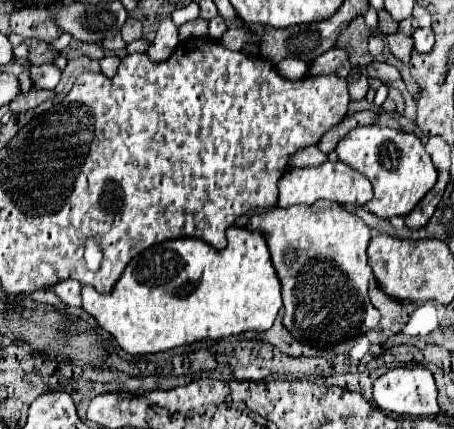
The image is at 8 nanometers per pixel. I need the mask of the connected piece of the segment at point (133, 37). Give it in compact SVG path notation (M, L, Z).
M129 17L129 19L125 21L121 33L123 33L125 43L131 43L131 41L137 41L137 39L143 37L143 33L141 33L141 23L139 23L135 17Z

